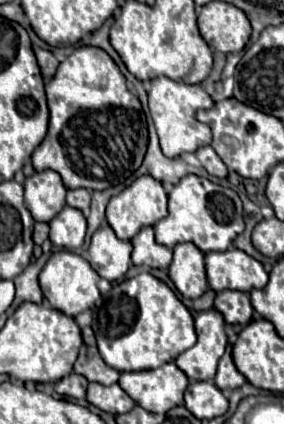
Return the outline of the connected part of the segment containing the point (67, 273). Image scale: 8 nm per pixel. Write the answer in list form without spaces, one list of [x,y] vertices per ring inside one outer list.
[[[59,251],[53,253],[51,259],[47,261],[47,265],[43,267],[43,273],[39,275],[39,285],[41,291],[45,295],[45,299],[49,301],[49,305],[69,317],[79,315],[85,309],[91,309],[95,305],[95,301],[101,297],[97,283],[99,283],[99,275],[93,271],[93,267],[79,255],[69,253],[69,251]]]

